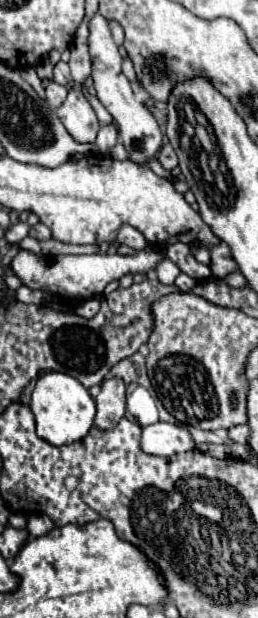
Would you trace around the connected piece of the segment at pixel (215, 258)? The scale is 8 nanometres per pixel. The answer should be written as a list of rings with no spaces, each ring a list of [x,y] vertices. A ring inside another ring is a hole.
[[[218,242],[216,246],[212,246],[210,248],[210,270],[212,270],[212,274],[214,276],[218,276],[218,278],[224,278],[224,276],[228,276],[230,272],[236,272],[238,268],[236,268],[236,262],[232,260],[232,254],[230,254],[230,250],[228,250],[228,246],[224,244],[224,242]]]

